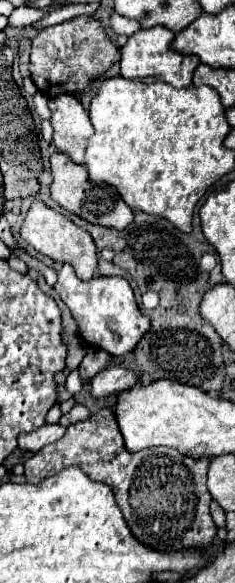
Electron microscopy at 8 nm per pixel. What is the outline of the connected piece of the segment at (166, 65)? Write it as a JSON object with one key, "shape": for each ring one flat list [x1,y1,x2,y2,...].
{"shape":[[153,26,147,30,139,30,133,36,129,36,127,44,121,48,121,76,129,80,147,78,147,80,161,80,171,84,173,88,185,88,191,86,191,78,195,68,199,66,199,58,195,56,183,56,181,52,173,50,173,32,165,26]]}

